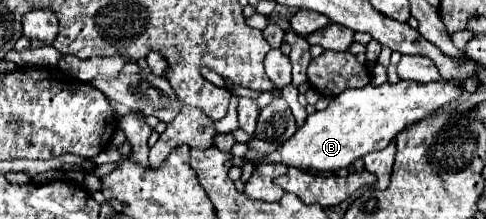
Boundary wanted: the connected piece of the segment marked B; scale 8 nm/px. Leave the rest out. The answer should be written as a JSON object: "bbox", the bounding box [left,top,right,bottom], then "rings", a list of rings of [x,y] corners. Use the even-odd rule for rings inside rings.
{"bbox":[255,81,461,171],"rings":[[[399,81],[395,85],[391,83],[383,83],[379,87],[373,85],[365,85],[363,89],[347,89],[341,95],[333,97],[329,101],[329,107],[323,111],[315,111],[313,115],[307,117],[307,121],[295,131],[295,135],[287,141],[283,141],[273,153],[267,153],[265,157],[257,159],[255,165],[261,163],[285,163],[289,167],[295,167],[299,171],[339,171],[339,169],[347,169],[351,167],[357,159],[361,159],[365,153],[369,151],[377,151],[377,149],[385,149],[389,145],[389,141],[403,131],[411,121],[419,121],[429,117],[431,113],[435,113],[439,107],[453,103],[457,97],[461,95],[461,89],[453,83],[447,81],[435,81],[435,83],[411,83],[411,81]]]}

